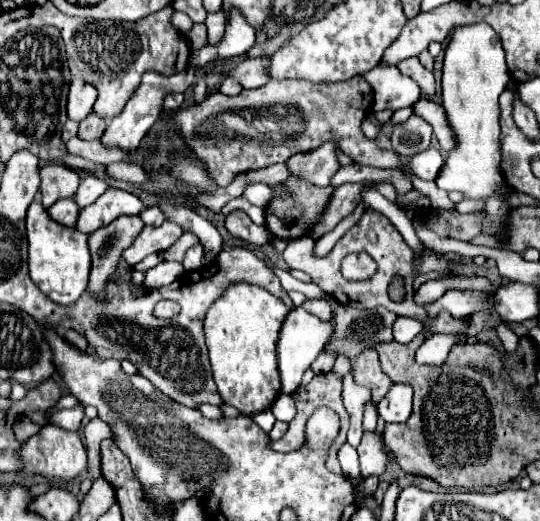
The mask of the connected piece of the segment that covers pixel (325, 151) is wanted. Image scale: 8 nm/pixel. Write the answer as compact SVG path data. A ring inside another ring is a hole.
M324 143L322 147L314 151L296 153L288 157L286 165L288 165L290 175L296 179L304 179L316 187L328 187L330 177L340 167L334 149L336 149L336 143Z

